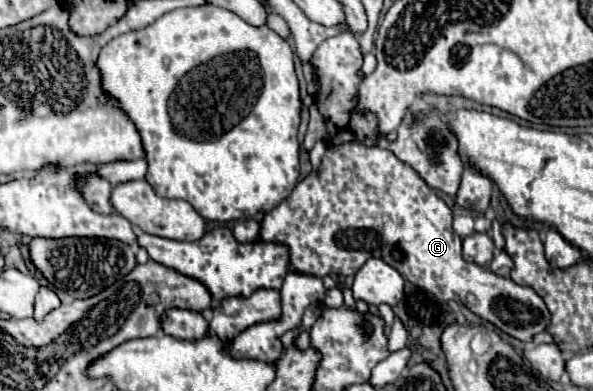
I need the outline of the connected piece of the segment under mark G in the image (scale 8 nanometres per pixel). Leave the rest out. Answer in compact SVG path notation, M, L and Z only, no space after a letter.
M350 142L338 148L328 148L320 172L312 172L308 178L296 184L292 194L270 210L260 228L264 242L284 242L290 246L290 268L324 278L326 274L348 276L356 274L360 266L376 256L394 266L414 286L428 290L438 300L462 302L468 310L498 326L502 332L530 342L534 334L544 332L550 324L550 312L544 300L528 286L514 284L510 278L496 276L484 266L468 264L462 258L460 236L452 230L452 210L444 204L436 192L426 186L418 172L404 162L398 162L390 150L364 148L358 142Z

